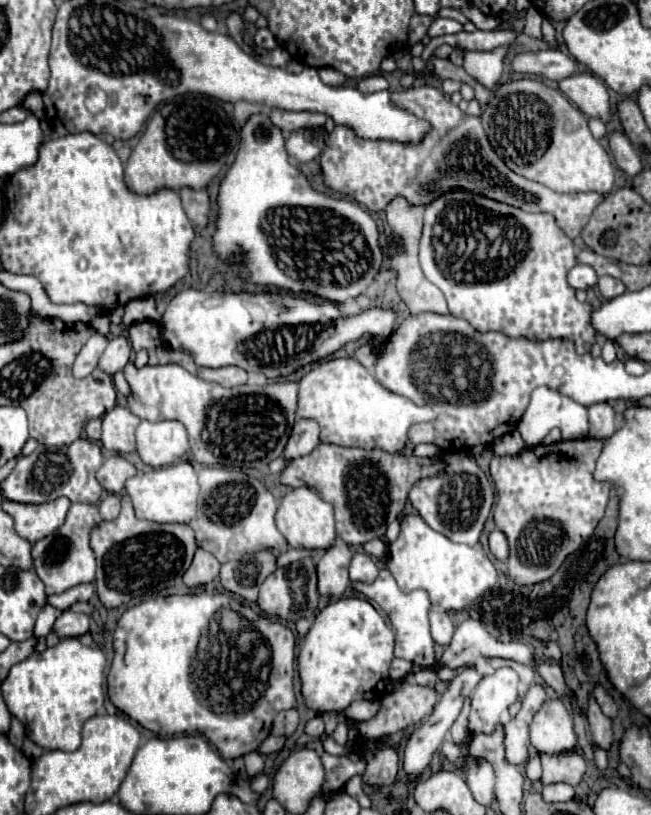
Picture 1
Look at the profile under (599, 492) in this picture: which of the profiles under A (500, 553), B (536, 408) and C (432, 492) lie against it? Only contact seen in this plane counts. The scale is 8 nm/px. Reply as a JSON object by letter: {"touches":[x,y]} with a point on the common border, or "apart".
{"A":{"touches":[506,539]},"B":{"touches":[575,439]},"C":{"touches":[495,493]}}

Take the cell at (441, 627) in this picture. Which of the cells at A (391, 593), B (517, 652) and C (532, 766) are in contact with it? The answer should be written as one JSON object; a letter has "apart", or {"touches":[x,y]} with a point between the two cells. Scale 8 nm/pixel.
{"A":{"touches":[430,628]},"B":{"touches":[452,635]},"C":"apart"}

